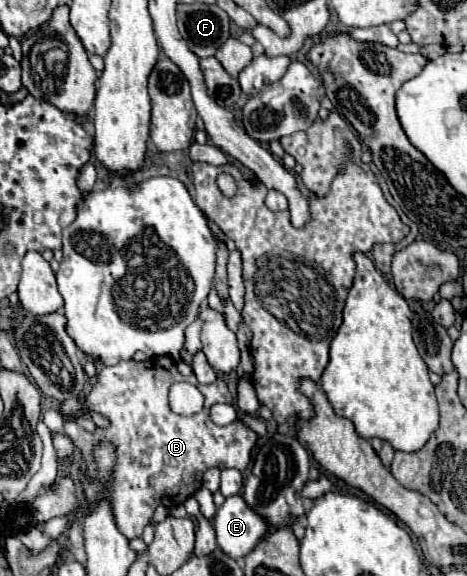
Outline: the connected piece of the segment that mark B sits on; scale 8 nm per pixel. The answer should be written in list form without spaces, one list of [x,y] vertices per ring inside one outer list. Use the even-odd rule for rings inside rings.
[[[160,356],[160,358],[152,358],[146,362],[136,362],[136,360],[128,360],[128,362],[118,362],[114,366],[104,366],[98,376],[96,376],[96,384],[92,388],[92,392],[88,394],[88,406],[94,412],[100,412],[104,416],[108,416],[112,420],[112,426],[108,430],[96,430],[96,434],[88,434],[84,428],[80,428],[78,424],[64,424],[64,432],[74,440],[76,448],[82,452],[84,460],[86,460],[86,468],[90,472],[90,484],[86,484],[84,488],[84,498],[82,498],[82,514],[86,516],[86,508],[90,508],[90,504],[94,504],[94,500],[98,500],[98,496],[106,496],[106,500],[110,500],[110,506],[114,508],[114,520],[118,524],[118,530],[128,538],[142,538],[144,528],[150,524],[150,518],[154,514],[154,510],[162,504],[162,500],[170,500],[170,502],[184,502],[190,494],[194,494],[200,488],[202,482],[202,474],[216,466],[216,468],[236,468],[240,472],[246,470],[248,462],[250,462],[250,454],[252,448],[256,446],[258,434],[248,428],[242,420],[230,424],[230,426],[216,426],[208,412],[214,404],[218,402],[232,402],[230,390],[226,386],[224,380],[216,380],[214,384],[198,384],[196,376],[188,376],[184,378],[182,374],[178,374],[174,360],[168,356]],[[176,380],[186,380],[198,386],[198,390],[204,394],[206,404],[198,414],[192,416],[178,416],[170,410],[168,406],[168,388],[176,382]],[[102,444],[110,444],[114,446],[116,452],[116,462],[112,466],[110,478],[108,480],[98,480],[96,478],[96,468],[98,464],[94,464],[94,452],[98,446]]]

